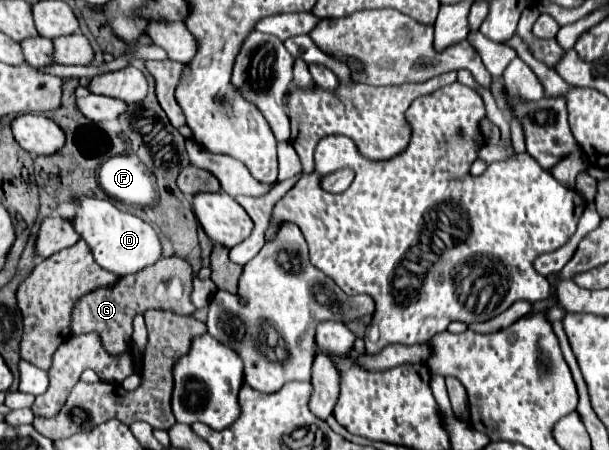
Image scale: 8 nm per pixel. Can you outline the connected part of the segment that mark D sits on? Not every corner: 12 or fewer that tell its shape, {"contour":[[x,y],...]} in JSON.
{"contour":[[77,198],[71,218],[115,276],[161,258],[153,226],[109,200]]}

